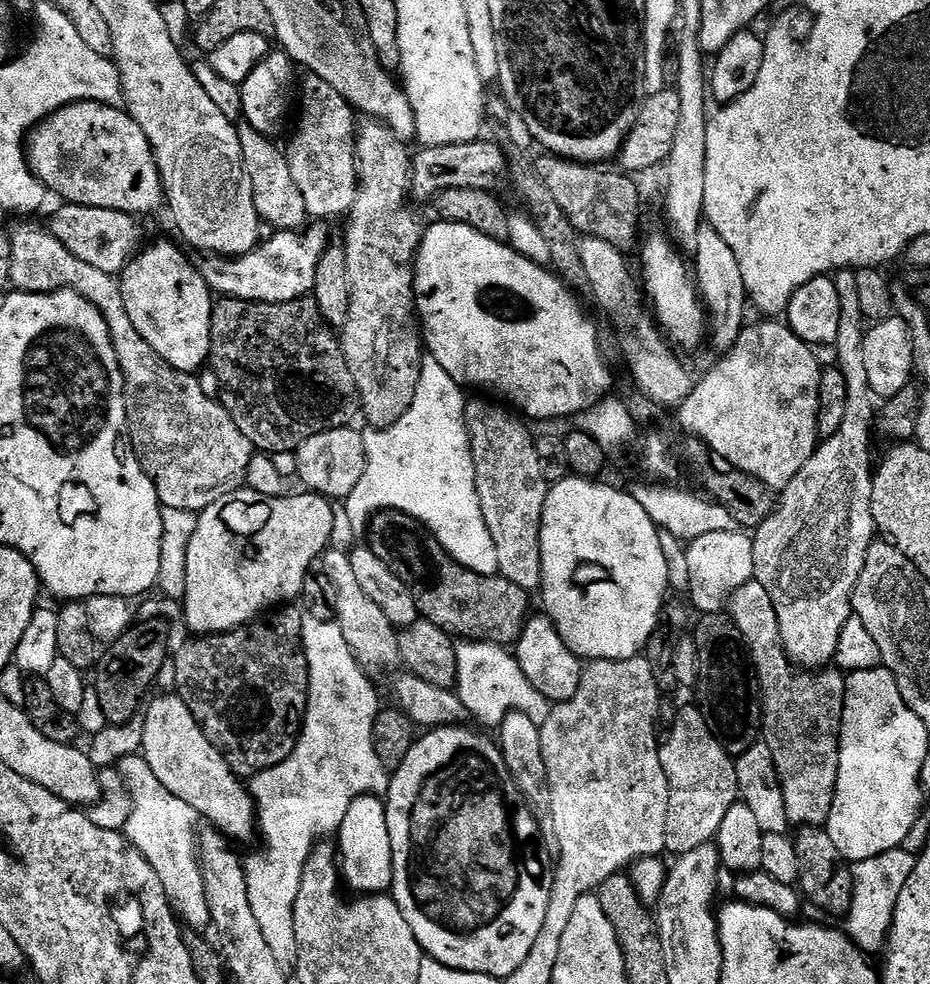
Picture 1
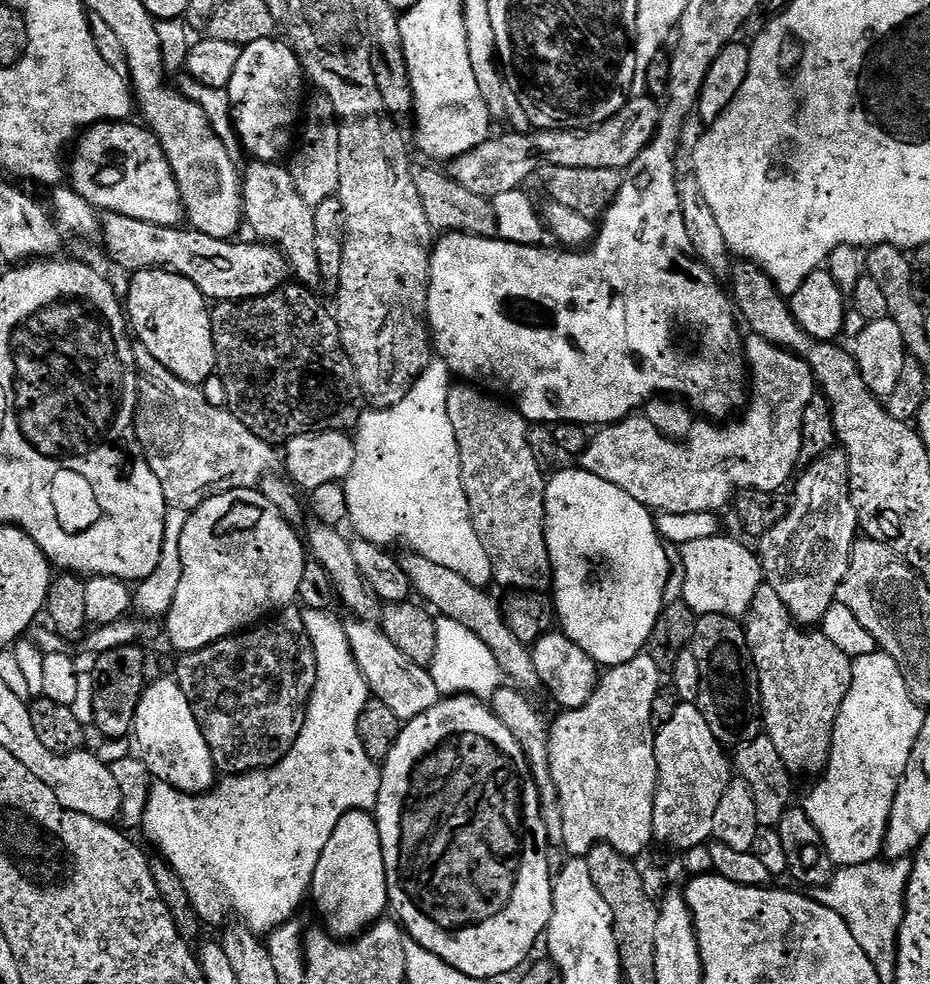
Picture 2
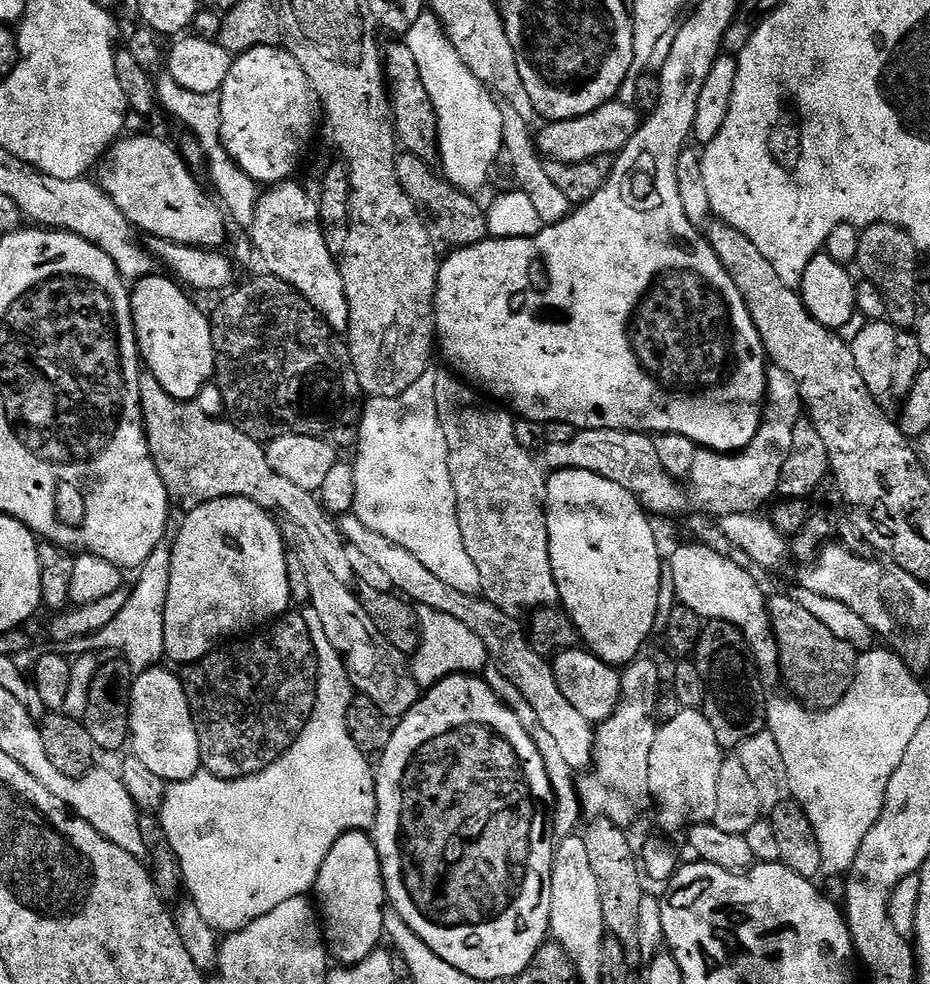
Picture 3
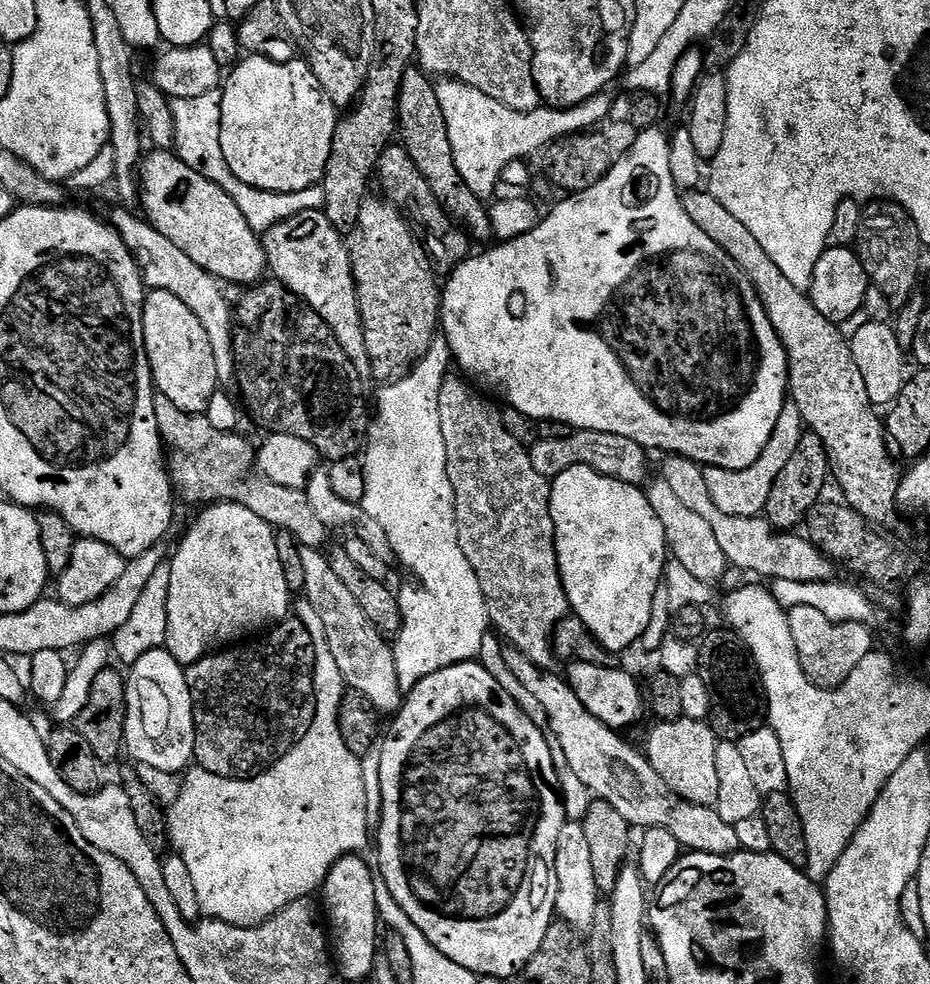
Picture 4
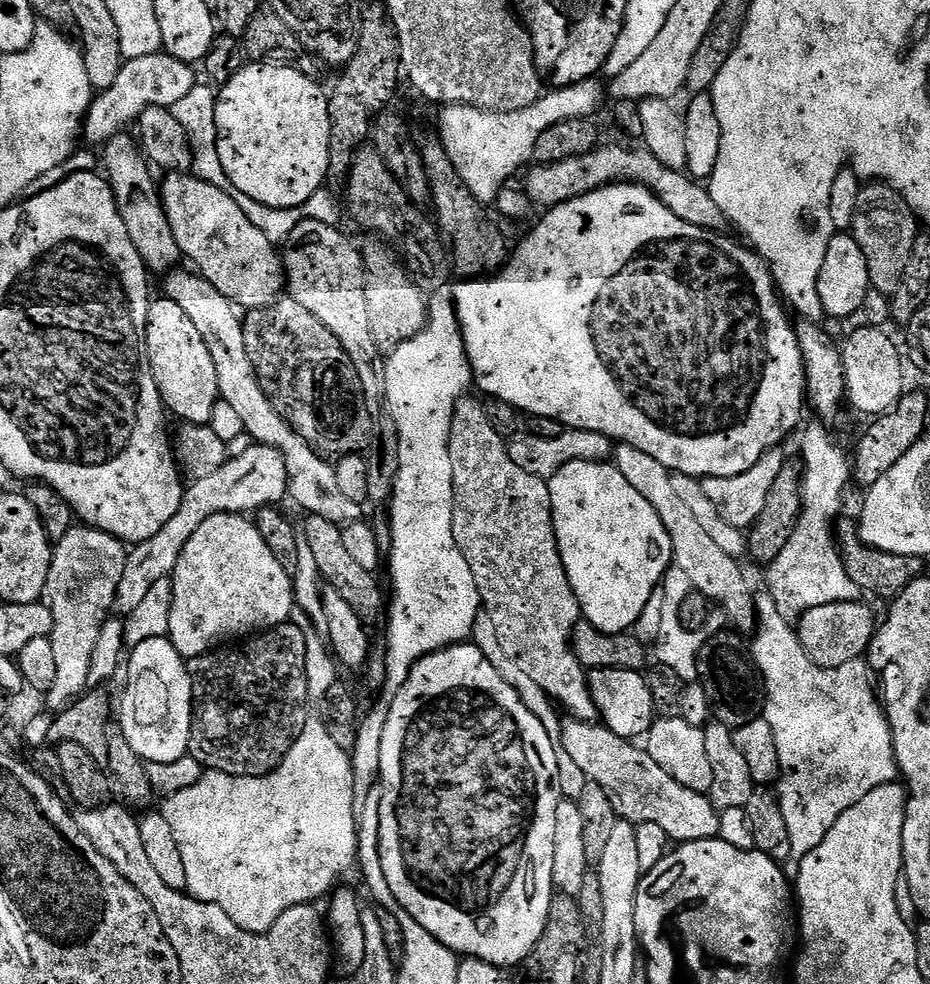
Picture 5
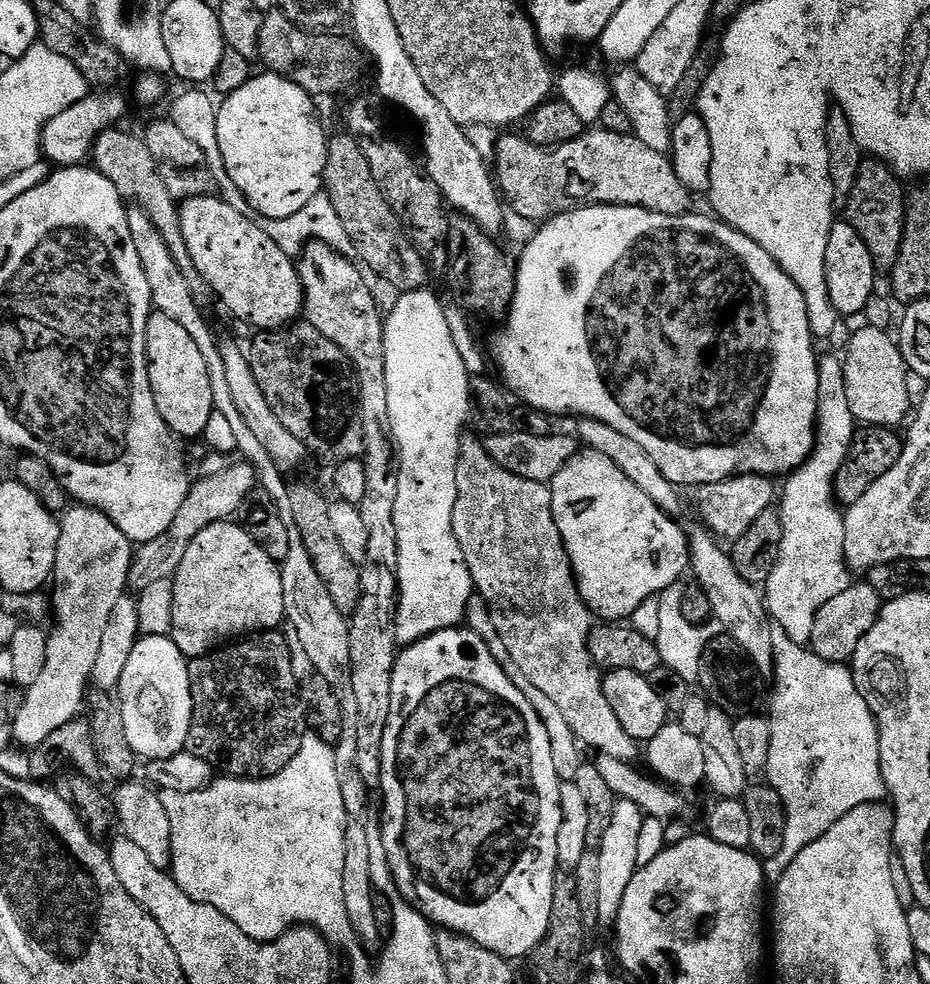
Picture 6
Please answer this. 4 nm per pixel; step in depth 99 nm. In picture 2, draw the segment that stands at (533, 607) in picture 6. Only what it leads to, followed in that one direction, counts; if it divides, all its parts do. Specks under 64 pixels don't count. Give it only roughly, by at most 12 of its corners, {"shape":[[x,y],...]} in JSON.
{"shape":[[448,390],[462,484],[492,578],[551,589],[546,472],[529,421]]}

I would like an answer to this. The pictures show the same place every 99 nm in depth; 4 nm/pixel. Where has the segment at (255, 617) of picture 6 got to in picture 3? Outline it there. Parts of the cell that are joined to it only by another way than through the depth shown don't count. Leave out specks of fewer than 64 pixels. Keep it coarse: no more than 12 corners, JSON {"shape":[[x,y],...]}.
{"shape":[[191,509],[165,657],[190,665],[294,604],[273,513]]}

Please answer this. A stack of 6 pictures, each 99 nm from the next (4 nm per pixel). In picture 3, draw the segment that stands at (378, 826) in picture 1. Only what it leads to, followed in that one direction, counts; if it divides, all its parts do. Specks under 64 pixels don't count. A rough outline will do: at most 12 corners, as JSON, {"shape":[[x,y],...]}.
{"shape":[[342,834],[314,900],[337,965],[381,947],[388,891],[375,839]]}

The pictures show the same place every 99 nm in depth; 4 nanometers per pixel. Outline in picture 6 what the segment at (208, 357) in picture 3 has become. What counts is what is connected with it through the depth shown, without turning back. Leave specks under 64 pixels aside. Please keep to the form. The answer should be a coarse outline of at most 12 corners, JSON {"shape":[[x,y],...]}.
{"shape":[[174,318],[146,326],[148,377],[173,436],[214,411],[206,358]]}

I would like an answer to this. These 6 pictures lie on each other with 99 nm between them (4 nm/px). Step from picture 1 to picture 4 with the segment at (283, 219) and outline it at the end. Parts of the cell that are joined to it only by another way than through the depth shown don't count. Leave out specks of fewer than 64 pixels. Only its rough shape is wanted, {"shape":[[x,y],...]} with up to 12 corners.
{"shape":[[322,210],[263,233],[273,277],[371,381],[352,259]]}

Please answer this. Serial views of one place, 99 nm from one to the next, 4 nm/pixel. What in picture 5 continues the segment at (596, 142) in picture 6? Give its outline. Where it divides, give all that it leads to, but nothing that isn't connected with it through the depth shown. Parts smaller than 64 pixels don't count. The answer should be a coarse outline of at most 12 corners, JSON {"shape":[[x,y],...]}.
{"shape":[[597,146],[533,167],[544,210],[607,184],[643,182],[682,222],[729,227],[701,181],[643,146]]}

